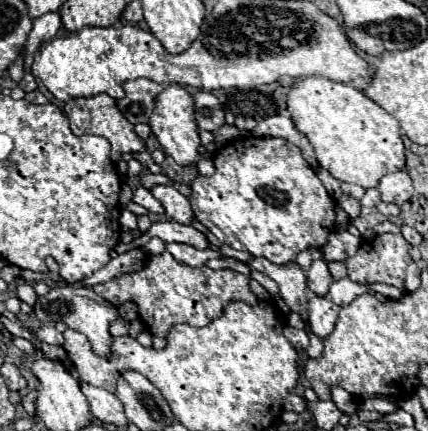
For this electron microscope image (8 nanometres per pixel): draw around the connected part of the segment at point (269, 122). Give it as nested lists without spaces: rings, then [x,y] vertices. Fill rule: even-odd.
[[[273,115],[273,117],[267,117],[263,119],[261,123],[257,123],[257,127],[253,129],[253,135],[255,137],[281,137],[281,139],[287,139],[289,143],[297,145],[305,157],[305,161],[315,169],[317,167],[317,161],[315,161],[315,153],[313,153],[313,147],[311,143],[305,139],[305,135],[301,135],[293,121],[285,115]]]

